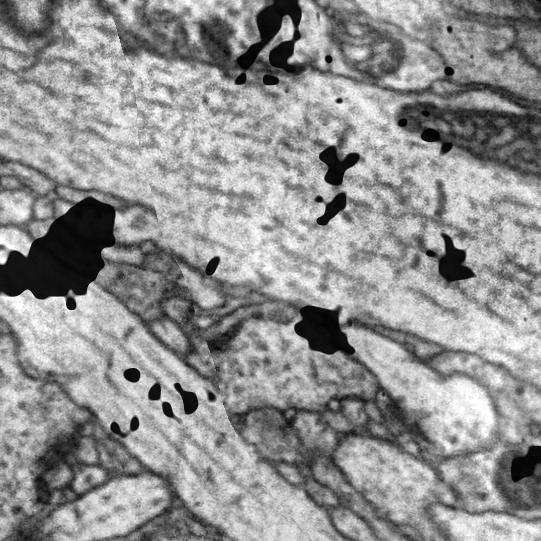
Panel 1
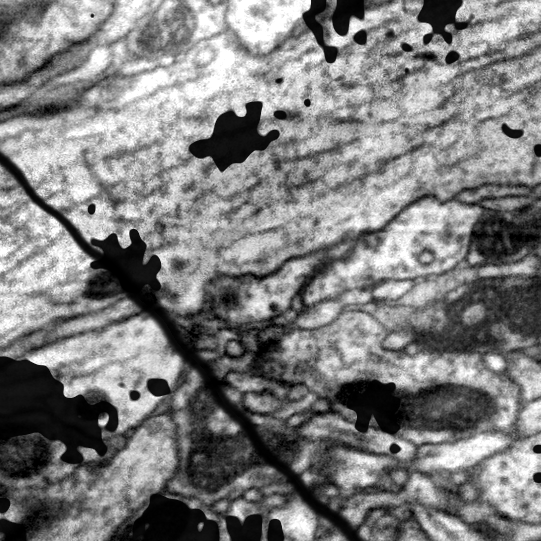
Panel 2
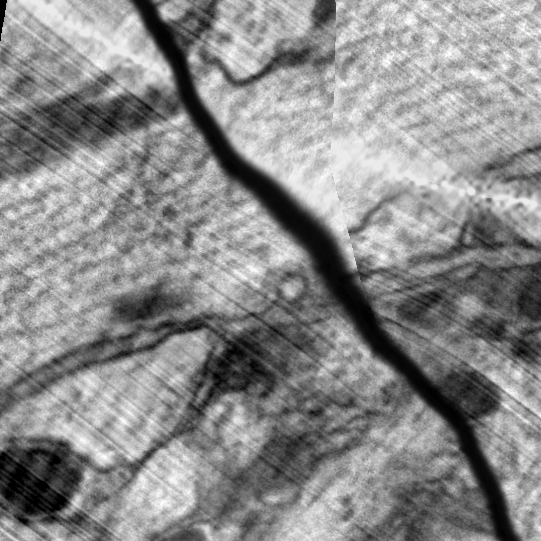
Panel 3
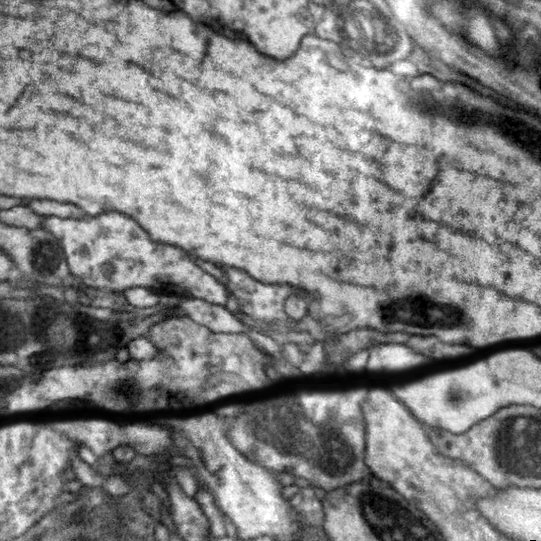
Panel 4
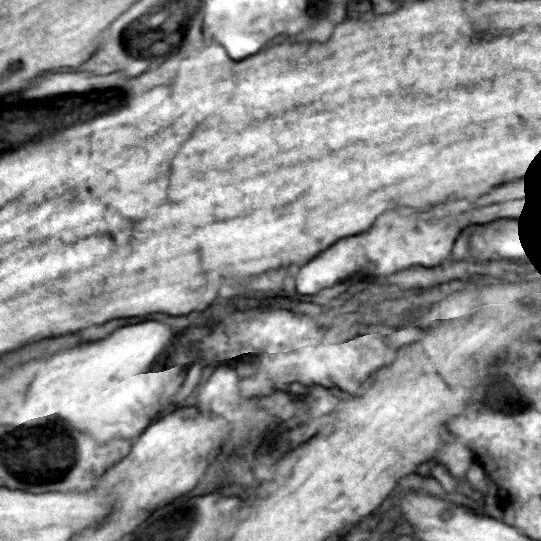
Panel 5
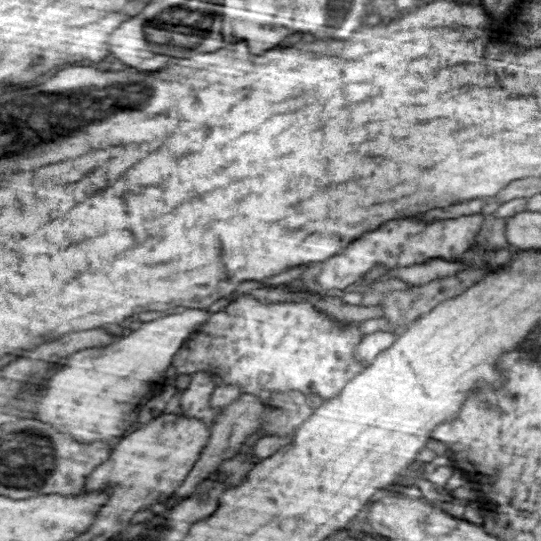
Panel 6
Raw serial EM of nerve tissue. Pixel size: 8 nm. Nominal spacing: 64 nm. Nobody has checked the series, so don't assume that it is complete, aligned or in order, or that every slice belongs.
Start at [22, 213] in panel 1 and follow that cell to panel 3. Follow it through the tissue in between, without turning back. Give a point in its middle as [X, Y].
[540, 224]

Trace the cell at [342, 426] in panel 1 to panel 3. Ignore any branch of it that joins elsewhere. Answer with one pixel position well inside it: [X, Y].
[279, 400]

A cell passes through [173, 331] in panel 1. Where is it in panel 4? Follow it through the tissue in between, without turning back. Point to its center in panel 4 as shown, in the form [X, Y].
[140, 349]

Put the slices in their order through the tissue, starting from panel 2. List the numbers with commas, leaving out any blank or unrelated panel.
2, 4, 3, 5, 6, 1

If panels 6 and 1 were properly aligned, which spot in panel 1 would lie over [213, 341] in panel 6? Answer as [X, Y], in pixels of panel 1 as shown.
[335, 361]

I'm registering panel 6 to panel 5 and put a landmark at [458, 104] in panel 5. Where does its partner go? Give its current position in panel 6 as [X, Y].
[479, 98]

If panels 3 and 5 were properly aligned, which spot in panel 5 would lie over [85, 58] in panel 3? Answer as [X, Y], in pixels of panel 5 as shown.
[28, 56]

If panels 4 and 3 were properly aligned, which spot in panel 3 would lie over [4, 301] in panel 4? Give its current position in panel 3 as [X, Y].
[531, 268]

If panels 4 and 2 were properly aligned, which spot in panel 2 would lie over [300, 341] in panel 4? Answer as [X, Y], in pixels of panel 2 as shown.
[226, 331]

